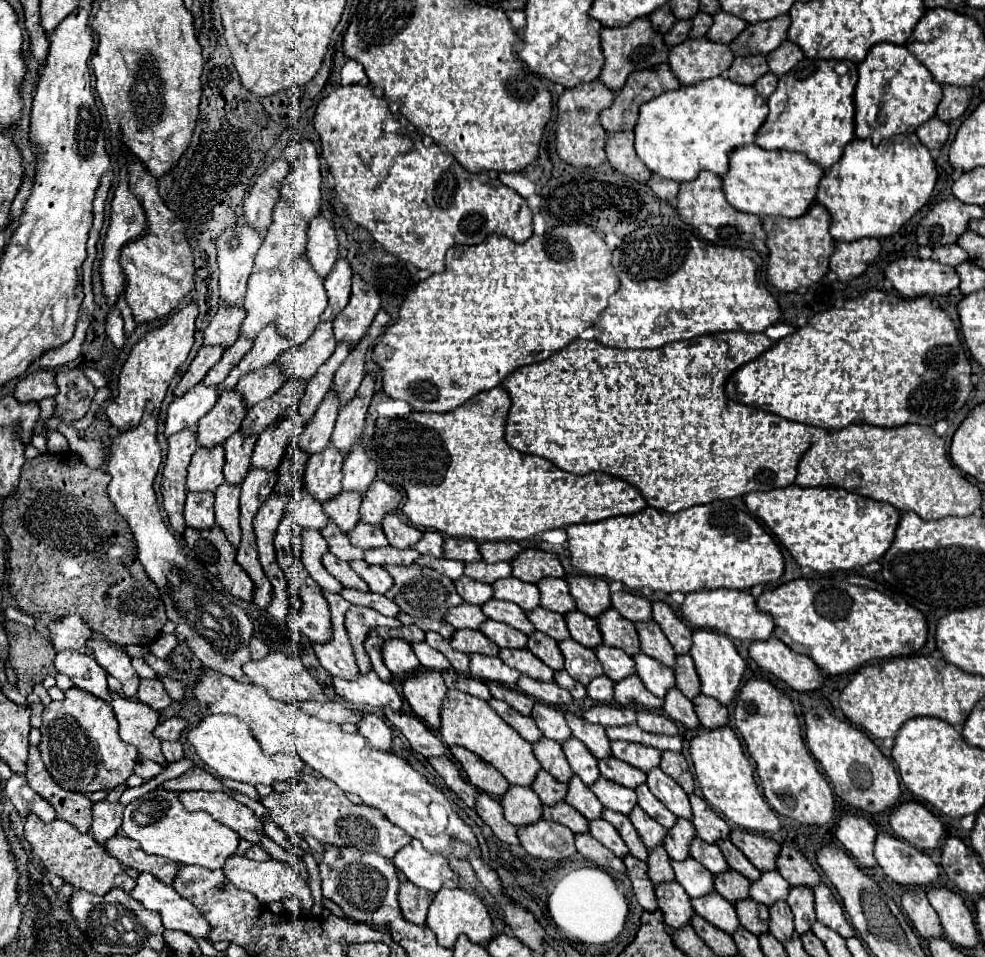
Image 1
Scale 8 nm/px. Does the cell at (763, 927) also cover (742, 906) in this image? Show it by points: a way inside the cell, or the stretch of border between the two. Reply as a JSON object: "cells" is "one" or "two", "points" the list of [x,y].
{"cells":"one","points":[[752,920]]}

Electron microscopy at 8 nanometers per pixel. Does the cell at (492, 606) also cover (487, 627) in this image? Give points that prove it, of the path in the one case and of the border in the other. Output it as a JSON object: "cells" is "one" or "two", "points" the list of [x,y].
{"cells":"two","points":[[488,619],[507,623],[507,625],[510,625],[511,627],[514,627],[515,629],[518,629],[519,631],[525,633],[525,635],[529,636]]}

